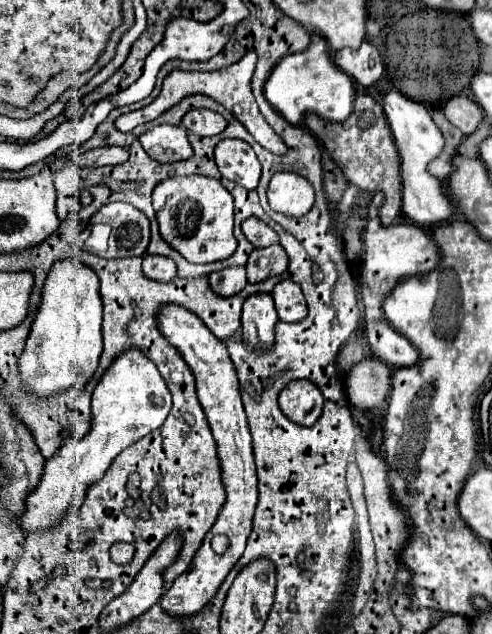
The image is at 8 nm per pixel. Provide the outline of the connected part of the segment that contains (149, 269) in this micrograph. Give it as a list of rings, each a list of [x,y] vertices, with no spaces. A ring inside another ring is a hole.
[[[147,254],[143,258],[143,274],[155,282],[171,282],[177,276],[177,270],[175,270],[173,260]]]

